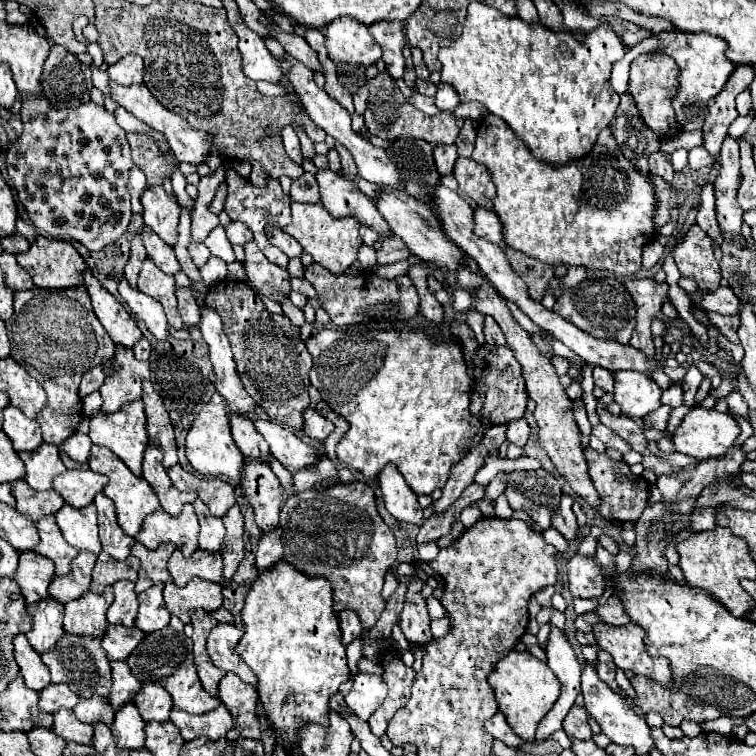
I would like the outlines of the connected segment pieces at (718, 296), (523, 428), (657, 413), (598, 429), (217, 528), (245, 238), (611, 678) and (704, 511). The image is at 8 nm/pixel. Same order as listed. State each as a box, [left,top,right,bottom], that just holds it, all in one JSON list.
[[689,286,741,316],[507,418,529,448],[643,406,671,430],[591,424,631,454],[193,500,223,552],[227,222,251,244],[597,650,623,694],[689,508,717,532]]

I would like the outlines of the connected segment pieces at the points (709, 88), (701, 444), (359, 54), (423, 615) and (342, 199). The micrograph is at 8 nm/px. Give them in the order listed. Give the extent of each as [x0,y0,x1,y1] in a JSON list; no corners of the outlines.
[[611,32,735,132],[673,406,739,460],[325,18,381,76],[399,578,431,648],[317,170,393,238]]

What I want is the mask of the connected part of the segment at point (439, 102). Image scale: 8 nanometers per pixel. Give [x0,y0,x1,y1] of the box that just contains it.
[435,82,459,112]

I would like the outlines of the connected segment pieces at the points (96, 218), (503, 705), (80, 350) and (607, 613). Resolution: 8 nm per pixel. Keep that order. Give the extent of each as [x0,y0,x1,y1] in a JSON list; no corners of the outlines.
[[7,100,133,252],[489,652,559,742],[5,286,115,446],[595,594,631,626]]

